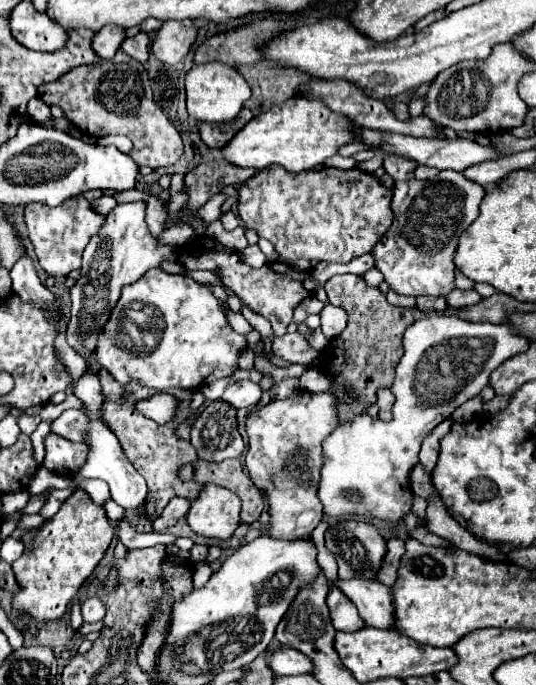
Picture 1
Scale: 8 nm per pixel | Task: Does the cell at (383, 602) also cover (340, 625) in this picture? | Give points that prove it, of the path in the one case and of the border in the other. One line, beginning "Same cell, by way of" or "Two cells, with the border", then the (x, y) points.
Two cells, with the border (336, 586), (347, 597), (351, 598), (351, 601), (358, 609), (359, 615), (365, 620), (366, 626)

